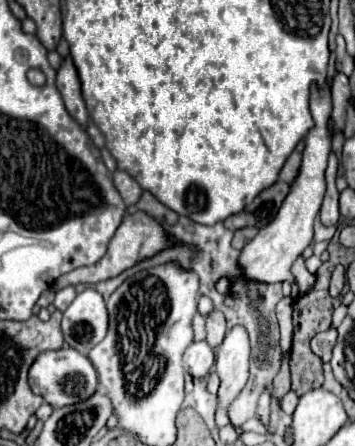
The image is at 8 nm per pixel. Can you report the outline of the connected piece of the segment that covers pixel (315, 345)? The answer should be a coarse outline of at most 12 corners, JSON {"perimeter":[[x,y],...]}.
{"perimeter":[[336,330],[318,332],[310,340],[312,352],[328,362],[336,344]]}

